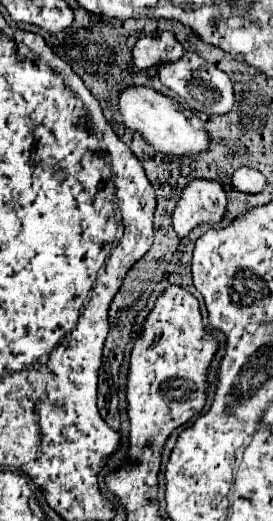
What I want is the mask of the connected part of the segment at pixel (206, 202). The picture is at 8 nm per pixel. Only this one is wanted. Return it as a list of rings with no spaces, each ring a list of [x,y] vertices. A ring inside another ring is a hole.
[[[192,179],[180,193],[180,201],[172,213],[174,231],[180,237],[188,237],[198,225],[214,225],[222,221],[226,205],[226,191],[218,181]]]

